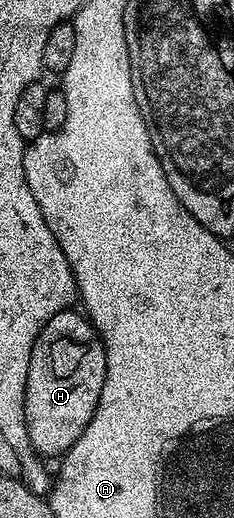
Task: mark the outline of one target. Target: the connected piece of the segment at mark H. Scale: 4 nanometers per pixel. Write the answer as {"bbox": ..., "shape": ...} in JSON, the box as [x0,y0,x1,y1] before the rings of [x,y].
{"bbox":[25,308,107,456],"shape":[[[75,308],[62,310],[45,324],[37,336],[27,365],[25,420],[31,449],[40,456],[62,456],[77,444],[89,420],[93,420],[97,400],[101,400],[107,371],[103,339],[86,314]]]}

